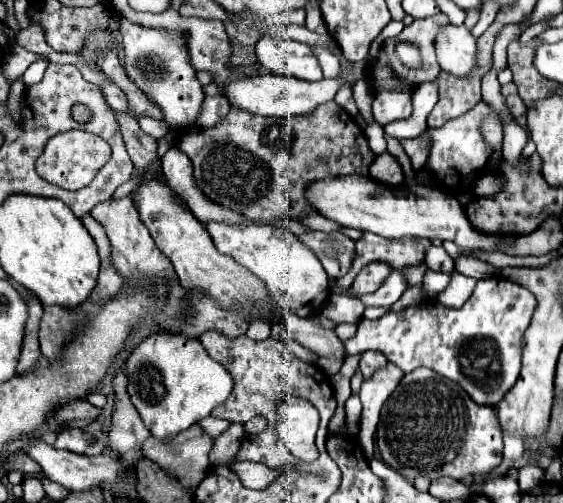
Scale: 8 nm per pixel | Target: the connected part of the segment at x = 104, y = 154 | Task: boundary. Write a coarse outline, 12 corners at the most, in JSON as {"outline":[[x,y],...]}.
{"outline":[[84,129],[56,135],[36,161],[48,183],[76,191],[110,159]]}

